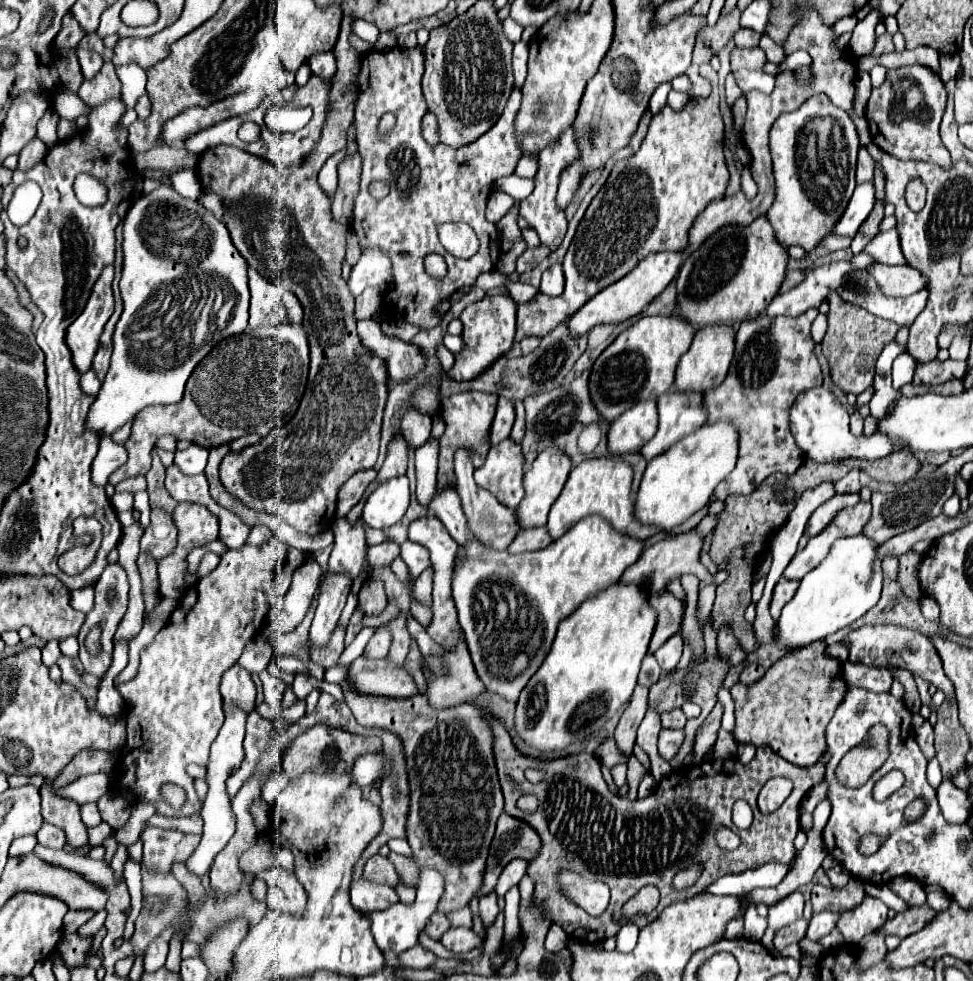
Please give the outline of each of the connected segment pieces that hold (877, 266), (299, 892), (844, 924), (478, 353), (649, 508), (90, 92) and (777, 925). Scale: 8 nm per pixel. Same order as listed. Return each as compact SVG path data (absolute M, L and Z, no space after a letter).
M874 261L866 271L876 279L886 297L908 297L926 287L922 273L910 265L886 265Z
M280 867L256 873L256 877L264 879L268 883L268 895L266 895L266 903L270 909L288 913L288 915L304 915L306 911L306 903L308 903L308 895L304 891L304 887L300 887L300 881L296 879L294 873L288 873Z
M866 895L858 907L840 913L836 929L848 943L858 943L864 935L878 931L878 927L884 925L886 917L888 907L880 899Z
M492 295L476 301L474 305L468 305L460 321L464 323L464 351L456 355L454 367L448 371L452 379L474 379L480 371L484 371L486 363L492 363L492 359L498 359L504 355L514 341L514 329L516 329L516 301L510 295Z
M716 421L702 425L692 435L680 439L668 451L648 461L634 503L634 519L642 525L656 525L666 533L680 527L710 501L716 485L734 469L736 457L738 439L732 423Z
M104 63L102 71L94 79L82 83L78 95L86 105L96 107L107 99L121 96L121 83L115 71L113 63Z
M794 891L792 895L784 897L776 907L770 907L770 913L768 913L768 929L762 937L762 945L772 951L774 945L772 945L772 939L776 935L776 931L780 931L782 927L788 927L790 923L798 921L802 917L802 909L804 909L804 897Z

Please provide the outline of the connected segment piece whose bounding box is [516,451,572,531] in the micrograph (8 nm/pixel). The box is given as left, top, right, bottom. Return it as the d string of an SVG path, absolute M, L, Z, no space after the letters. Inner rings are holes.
M542 451L536 457L532 469L524 475L524 491L526 491L526 495L520 501L520 505L516 507L516 519L518 519L520 531L546 525L546 517L548 517L548 511L550 511L550 505L558 499L558 495L560 495L570 471L572 471L572 463L562 451Z

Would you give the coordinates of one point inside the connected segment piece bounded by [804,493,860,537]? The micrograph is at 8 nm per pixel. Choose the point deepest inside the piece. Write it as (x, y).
(824, 515)

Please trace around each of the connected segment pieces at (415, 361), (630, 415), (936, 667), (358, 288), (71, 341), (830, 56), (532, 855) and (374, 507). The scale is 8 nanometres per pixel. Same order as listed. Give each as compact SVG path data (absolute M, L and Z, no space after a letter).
M364 319L362 323L358 323L358 335L362 339L362 345L366 345L366 349L386 359L392 381L412 379L416 373L426 369L424 351L414 343L406 343L406 341L382 335L378 321Z
M656 401L636 403L636 407L624 411L620 419L610 423L608 451L612 455L640 451L640 447L656 433L656 423L658 423Z
M866 625L866 627L852 631L846 639L850 641L850 659L862 661L866 665L906 667L914 675L920 675L924 681L928 681L928 683L936 685L940 691L944 691L946 701L956 701L954 683L946 677L938 651L934 649L932 641L928 637L924 637L922 633L904 629L904 627L896 627L896 625Z
M370 247L368 253L360 257L348 277L348 289L352 295L360 295L366 287L386 289L390 283L390 259L382 251L376 251L376 247Z
M104 267L100 279L96 281L92 295L80 313L80 317L66 329L66 345L72 353L72 363L80 375L84 375L92 359L96 355L100 333L114 313L114 299L112 299L112 279L114 267Z
M806 7L802 23L798 23L798 25L790 31L790 35L788 35L786 43L784 43L784 49L786 49L786 53L792 53L792 51L796 51L796 49L806 49L806 51L810 51L810 53L812 53L812 59L814 59L812 67L814 67L816 77L818 77L818 81L816 81L816 87L814 87L812 95L826 93L826 95L832 99L832 103L834 103L836 107L846 109L846 111L850 113L850 117L852 117L852 121L854 121L856 129L858 129L860 145L868 145L868 143L872 141L870 131L868 131L868 121L866 121L864 117L854 117L854 115L852 115L856 65L854 65L854 61L850 61L850 59L846 57L846 51L840 51L840 49L834 49L834 47L832 47L834 39L836 39L836 35L832 35L832 29L830 29L828 25L820 23L820 17L816 15L816 11L812 11L812 7Z
M502 813L498 819L494 841L490 845L484 885L482 885L478 895L494 891L494 885L496 885L500 871L514 857L536 859L536 855L540 853L540 847L542 847L542 839L532 825L528 825L522 819L512 817L508 813Z
M394 477L370 493L362 517L374 529L390 527L402 519L408 509L408 501L408 477Z

